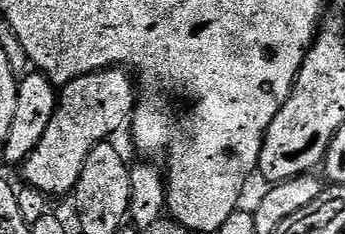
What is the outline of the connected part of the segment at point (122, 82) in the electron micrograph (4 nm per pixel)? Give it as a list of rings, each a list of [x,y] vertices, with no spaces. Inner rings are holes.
[[[125,68],[96,70],[79,76],[60,87],[59,101],[43,140],[35,144],[35,152],[23,163],[25,178],[41,194],[69,194],[76,191],[79,176],[87,164],[87,156],[100,142],[108,142],[133,117],[138,95],[130,71]]]

